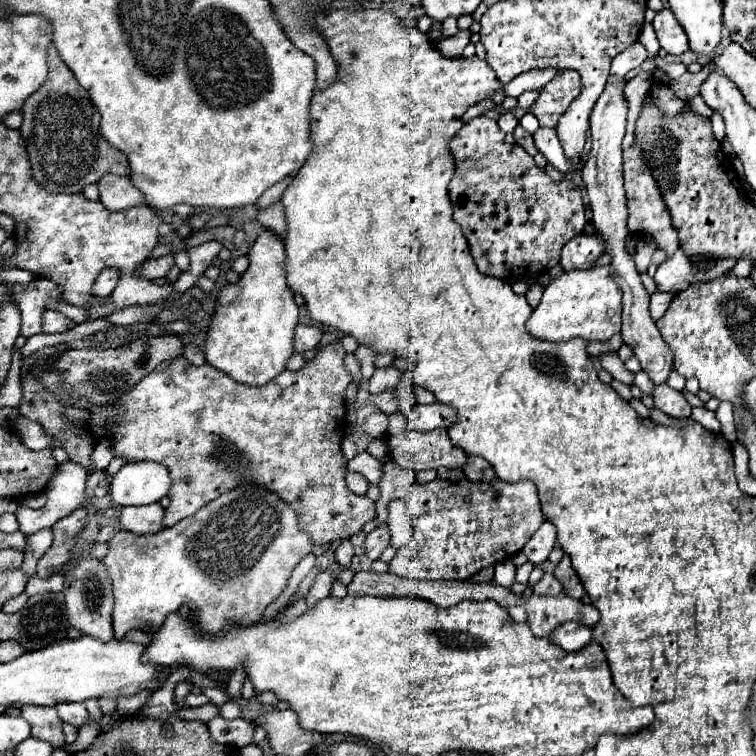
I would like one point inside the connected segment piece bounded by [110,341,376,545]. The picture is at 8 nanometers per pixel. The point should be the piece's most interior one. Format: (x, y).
(211, 434)

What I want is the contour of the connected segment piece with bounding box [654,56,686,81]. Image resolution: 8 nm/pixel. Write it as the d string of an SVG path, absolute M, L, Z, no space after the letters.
M658 56L658 59L654 59L654 61L658 65L658 69L662 69L670 77L670 81L672 81L672 77L680 77L682 73L686 73L686 65L684 63L668 63L660 56Z

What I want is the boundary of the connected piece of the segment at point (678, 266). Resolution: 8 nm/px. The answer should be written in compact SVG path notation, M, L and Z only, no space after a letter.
M679 248L672 257L668 257L662 265L658 267L656 275L654 275L654 283L658 287L658 291L666 291L666 293L678 293L682 289L686 289L692 283L700 283L700 281L710 281L714 277L724 275L726 271L730 271L734 265L738 263L738 259L724 259L720 263L716 263L710 271L700 273L692 267L690 259L685 255L683 250Z

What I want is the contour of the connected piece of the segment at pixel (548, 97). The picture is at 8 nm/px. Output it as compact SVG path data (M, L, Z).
M570 69L562 71L540 91L538 101L528 109L528 113L538 117L540 127L556 127L562 111L570 107L572 99L576 99L580 91L580 75Z

